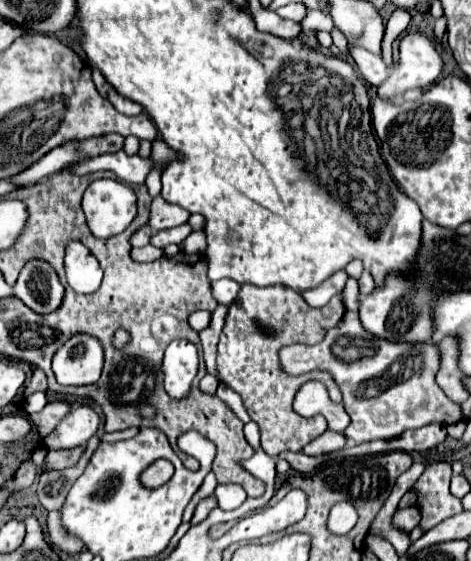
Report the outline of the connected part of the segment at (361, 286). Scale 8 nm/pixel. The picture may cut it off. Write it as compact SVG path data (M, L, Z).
M364 271L364 273L360 275L360 279L358 279L358 291L360 291L360 295L366 297L366 295L370 295L374 289L376 289L376 285L374 285L374 281L372 281L372 275L370 275L368 271Z

